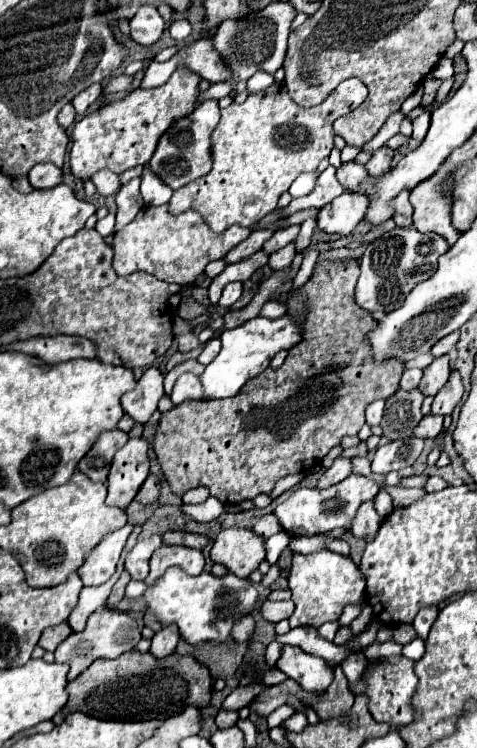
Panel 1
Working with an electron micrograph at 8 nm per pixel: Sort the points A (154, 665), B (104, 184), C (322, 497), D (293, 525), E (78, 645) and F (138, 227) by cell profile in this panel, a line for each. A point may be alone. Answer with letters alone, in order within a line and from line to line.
A
B
C D
E
F

